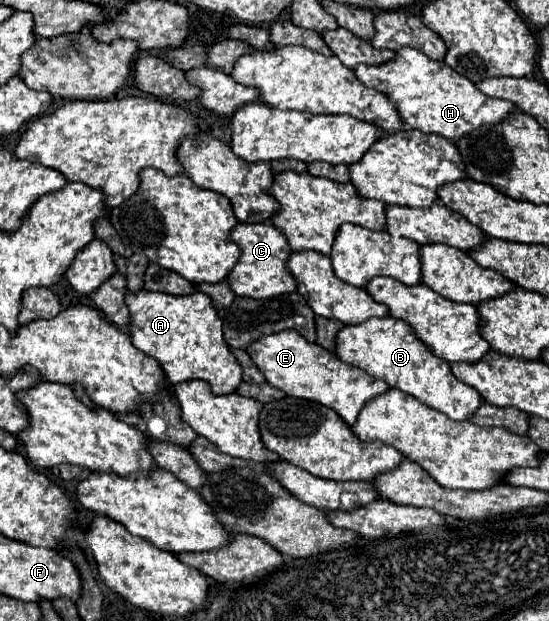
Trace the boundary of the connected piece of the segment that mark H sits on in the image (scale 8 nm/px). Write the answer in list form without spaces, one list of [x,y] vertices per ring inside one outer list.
[[[411,47],[399,49],[393,61],[375,67],[359,65],[355,75],[363,81],[363,85],[387,93],[395,101],[407,125],[423,133],[439,133],[451,141],[459,141],[459,137],[465,137],[481,125],[499,125],[499,121],[515,111],[511,101],[487,97],[475,87],[473,81],[461,73],[455,73],[447,63],[431,61],[427,55]]]

